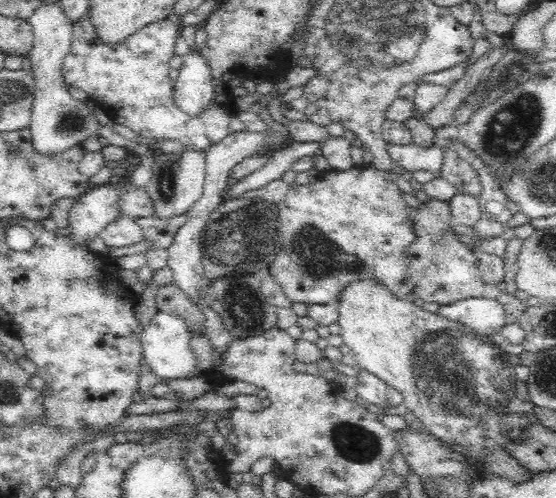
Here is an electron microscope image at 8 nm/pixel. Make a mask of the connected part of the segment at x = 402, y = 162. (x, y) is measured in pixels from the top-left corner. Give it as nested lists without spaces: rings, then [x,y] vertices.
[[[441,140],[431,148],[423,148],[411,142],[408,145],[398,145],[387,142],[389,156],[407,172],[430,170],[435,174],[440,170],[444,159],[444,150],[453,148],[450,140]]]

